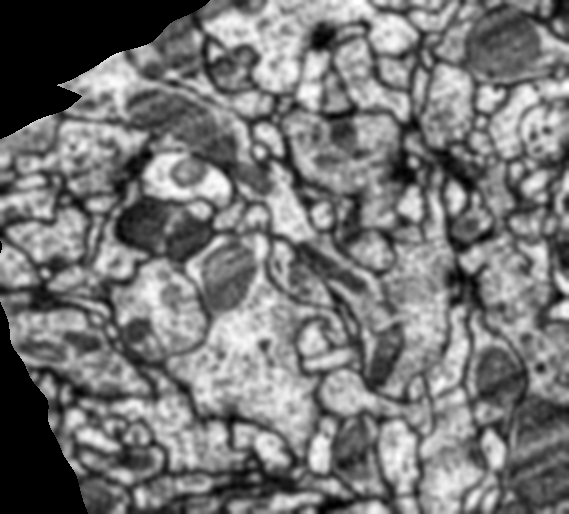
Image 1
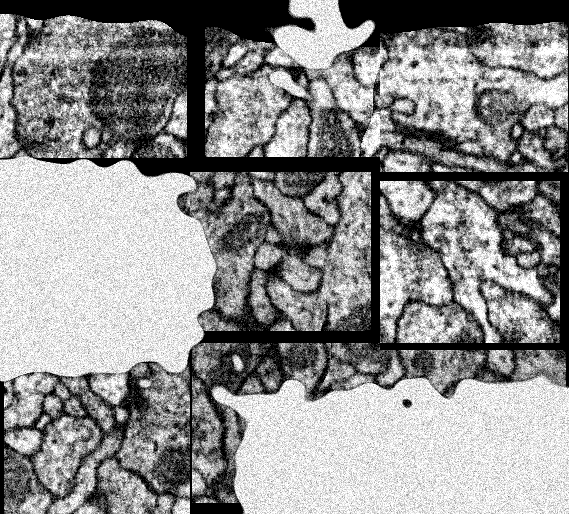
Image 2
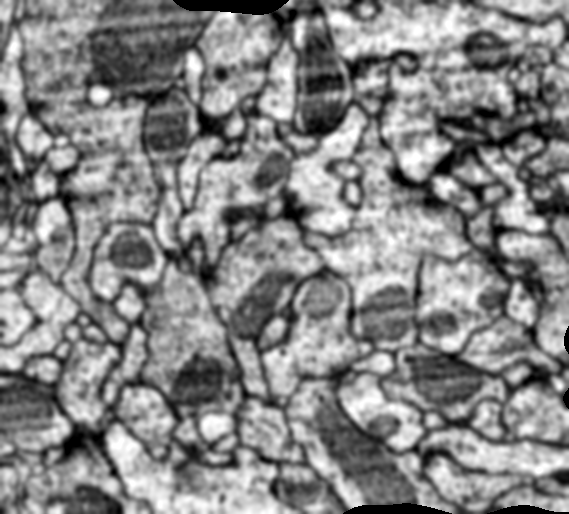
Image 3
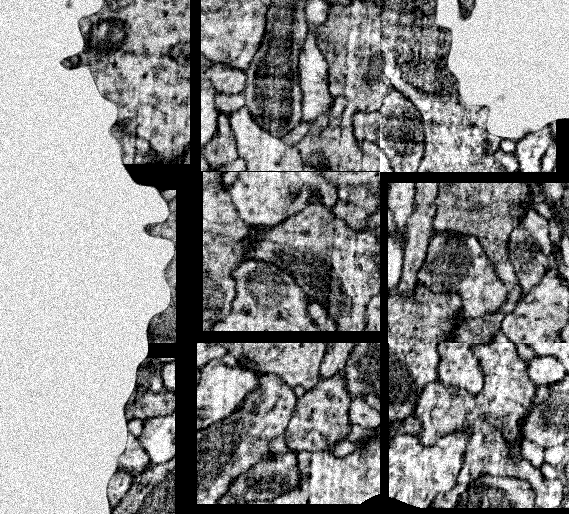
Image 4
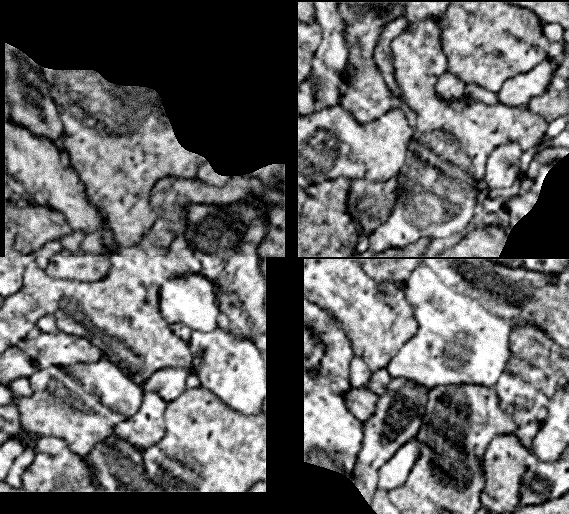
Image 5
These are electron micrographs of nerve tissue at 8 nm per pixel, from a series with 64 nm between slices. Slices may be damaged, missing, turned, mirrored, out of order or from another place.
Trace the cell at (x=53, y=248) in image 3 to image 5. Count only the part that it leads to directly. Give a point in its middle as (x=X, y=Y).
(x=368, y=206)

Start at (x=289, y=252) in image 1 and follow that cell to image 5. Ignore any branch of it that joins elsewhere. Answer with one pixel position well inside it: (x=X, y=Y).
(x=210, y=451)

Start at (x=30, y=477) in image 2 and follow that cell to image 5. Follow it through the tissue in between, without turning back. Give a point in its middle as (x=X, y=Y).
(x=556, y=100)

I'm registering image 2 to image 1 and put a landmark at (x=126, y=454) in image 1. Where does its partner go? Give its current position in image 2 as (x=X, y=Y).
(x=527, y=232)

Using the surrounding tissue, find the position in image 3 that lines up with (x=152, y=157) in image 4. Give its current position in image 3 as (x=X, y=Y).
(x=432, y=170)

